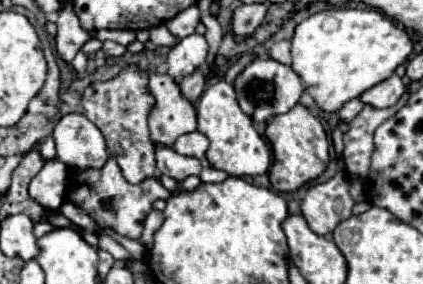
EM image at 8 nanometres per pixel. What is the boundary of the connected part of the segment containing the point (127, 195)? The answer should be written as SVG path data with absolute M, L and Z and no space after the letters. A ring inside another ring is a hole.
M109 158L109 162L101 170L75 172L71 174L71 178L73 178L73 190L69 190L67 198L79 208L83 208L99 226L113 228L117 234L133 238L133 240L141 236L141 228L143 228L141 222L151 210L151 204L159 198L171 196L171 192L165 190L161 182L157 182L157 178L147 178L141 184L129 184L123 178L115 158Z

